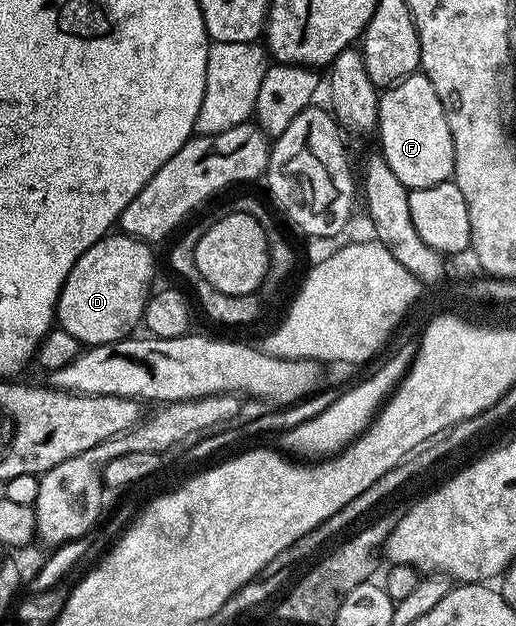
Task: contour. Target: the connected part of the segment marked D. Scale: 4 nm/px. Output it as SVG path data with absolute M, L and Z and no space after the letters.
M111 232L100 239L68 272L68 280L64 280L62 291L58 297L58 312L56 322L61 329L66 330L76 340L87 347L103 346L109 342L119 342L121 338L131 337L142 321L142 313L146 307L146 300L152 293L150 281L154 278L154 254L149 245L141 238L133 238L121 232Z

